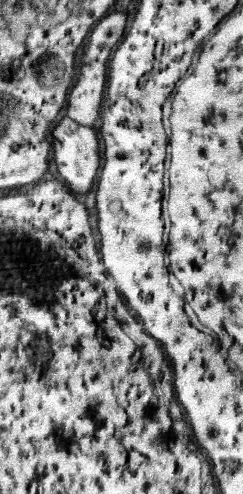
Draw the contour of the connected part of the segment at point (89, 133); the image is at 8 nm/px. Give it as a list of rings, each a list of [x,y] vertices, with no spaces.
[[[63,118],[59,124],[51,130],[53,136],[53,152],[55,152],[55,162],[59,166],[59,174],[61,178],[77,192],[85,194],[93,188],[93,182],[97,178],[99,172],[99,164],[101,164],[101,156],[99,156],[99,140],[97,140],[97,132],[93,128],[85,128],[79,123]]]

